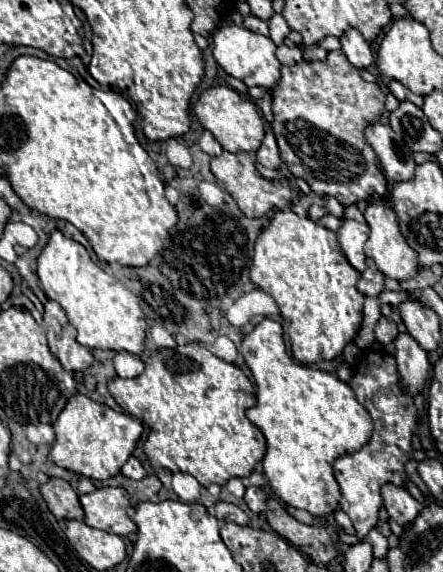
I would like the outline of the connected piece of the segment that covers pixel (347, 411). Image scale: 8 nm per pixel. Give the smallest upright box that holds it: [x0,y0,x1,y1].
[241,319,373,517]

